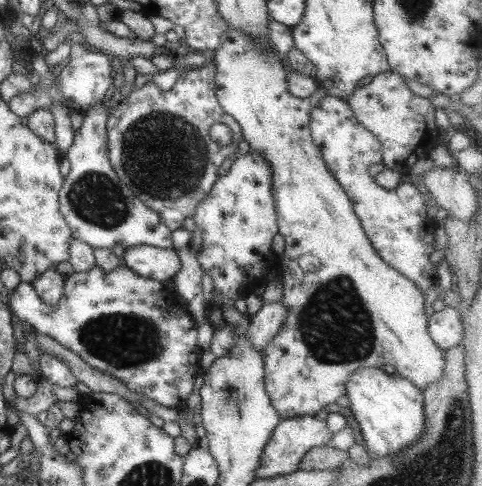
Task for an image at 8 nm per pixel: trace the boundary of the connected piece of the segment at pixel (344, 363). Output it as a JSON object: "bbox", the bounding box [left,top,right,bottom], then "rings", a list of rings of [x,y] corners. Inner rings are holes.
{"bbox":[211,26,444,420],"rings":[[[228,26],[225,29],[226,33],[220,38],[220,45],[216,51],[214,51],[214,59],[211,62],[215,68],[215,97],[218,101],[218,105],[222,109],[223,113],[230,115],[232,119],[236,121],[236,124],[240,126],[241,137],[248,143],[249,149],[253,149],[261,154],[265,158],[269,165],[270,171],[272,171],[272,190],[275,212],[277,233],[284,238],[284,250],[279,260],[277,261],[276,269],[280,275],[280,281],[282,283],[282,296],[281,302],[283,307],[286,308],[286,315],[284,316],[284,322],[282,327],[275,333],[275,336],[271,338],[270,343],[261,351],[263,361],[263,386],[266,395],[269,397],[271,406],[276,410],[276,413],[280,416],[281,420],[297,418],[300,416],[314,416],[316,411],[335,403],[336,399],[340,395],[345,395],[345,383],[348,381],[348,376],[357,369],[363,367],[380,367],[380,365],[388,364],[392,365],[395,369],[395,373],[402,378],[410,380],[418,388],[424,389],[429,383],[436,381],[442,375],[442,368],[444,365],[443,351],[434,345],[432,338],[427,332],[427,317],[424,316],[424,293],[418,291],[417,287],[406,279],[403,275],[400,275],[398,271],[392,269],[382,258],[375,252],[370,240],[366,237],[363,231],[360,220],[354,213],[351,199],[343,192],[342,187],[334,181],[332,173],[328,164],[323,161],[318,148],[311,140],[308,114],[310,109],[314,106],[312,101],[307,99],[300,100],[296,97],[292,97],[287,90],[286,86],[286,73],[287,68],[283,62],[282,57],[276,57],[274,53],[266,53],[266,51],[258,51],[254,47],[254,43],[250,41],[250,38],[246,37],[244,33],[238,33],[232,26]],[[302,255],[312,255],[318,259],[319,267],[315,273],[306,274],[302,272],[302,269],[298,266],[296,261]]]}

